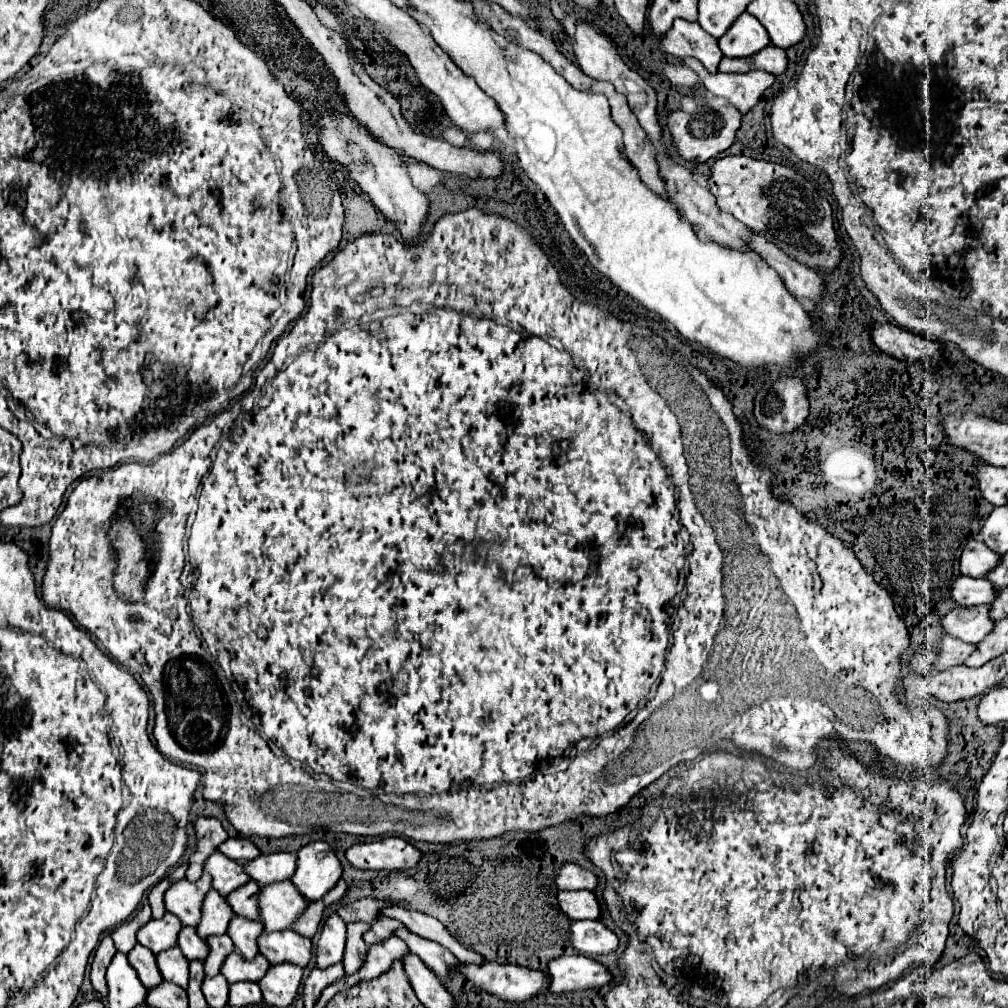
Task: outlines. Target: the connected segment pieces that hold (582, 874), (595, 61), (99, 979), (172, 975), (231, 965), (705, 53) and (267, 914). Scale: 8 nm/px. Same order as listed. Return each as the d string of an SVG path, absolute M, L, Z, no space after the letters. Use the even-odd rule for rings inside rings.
M561 864L555 868L555 884L561 890L595 890L597 876L577 864Z
M579 20L579 22L575 22L573 52L575 52L577 60L579 60L581 70L583 70L587 76L591 76L593 80L605 80L605 82L611 82L611 84L615 86L617 92L621 92L621 94L627 96L627 100L629 100L629 108L631 108L633 114L637 116L641 128L643 128L643 130L647 132L647 136L659 146L663 132L661 132L661 128L659 128L659 124L657 124L657 114L655 114L655 106L657 106L655 90L653 90L653 88L651 88L651 86L649 86L637 72L633 72L633 70L619 58L619 54L617 54L617 50L613 48L613 44L611 44L605 36L601 36L591 24Z
M105 936L95 952L95 958L91 962L91 984L93 988L101 994L101 996L107 996L107 984L105 984L105 970L109 966L109 962L113 960L115 956L115 948L113 948L113 940L109 936Z
M177 946L159 952L157 966L159 966L163 980L169 980L169 982L185 988L187 978L189 978L189 960L185 960L185 956L181 956L181 950Z
M231 952L221 966L221 974L225 976L225 980L229 984L259 982L267 970L269 970L269 962L261 954L257 954L253 960L245 960L245 958L237 956L237 952Z
M687 20L673 22L671 30L661 38L659 50L675 58L693 56L711 74L717 72L717 66L723 58L721 50L717 48L717 40L713 40L713 36L709 36L697 22Z
M289 880L283 882L273 882L267 886L259 888L257 894L257 904L259 904L259 922L267 932L275 930L285 930L297 916L301 914L301 908L305 908L305 900L297 896L297 890L293 890L293 884Z

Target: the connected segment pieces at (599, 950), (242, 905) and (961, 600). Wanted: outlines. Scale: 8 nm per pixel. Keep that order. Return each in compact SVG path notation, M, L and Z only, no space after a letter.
M579 920L569 924L569 946L583 956L615 952L617 942L617 936L597 920Z
M251 880L251 882L243 884L241 888L235 888L229 896L225 896L227 904L231 906L231 910L237 916L245 916L249 920L257 920L257 904L253 900L253 896L257 894L257 886L259 884L253 884L253 880Z
M959 576L953 584L951 584L951 600L957 606L979 606L979 604L991 604L995 594L995 588L985 580L977 580L977 578L969 578L969 576Z

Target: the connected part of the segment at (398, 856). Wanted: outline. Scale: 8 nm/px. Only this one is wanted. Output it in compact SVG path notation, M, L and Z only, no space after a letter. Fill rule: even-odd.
M383 838L353 844L345 850L345 858L361 870L409 870L417 866L421 852L403 838Z

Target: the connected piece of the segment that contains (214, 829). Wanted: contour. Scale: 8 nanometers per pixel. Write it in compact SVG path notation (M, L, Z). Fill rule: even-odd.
M197 818L193 824L195 830L195 850L189 856L189 868L185 872L187 880L197 880L197 876L203 874L201 862L205 862L205 856L217 852L217 844L221 840L227 840L227 832L215 818Z

